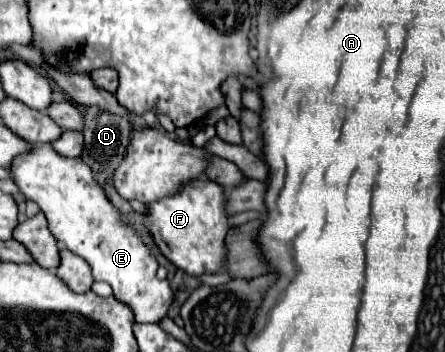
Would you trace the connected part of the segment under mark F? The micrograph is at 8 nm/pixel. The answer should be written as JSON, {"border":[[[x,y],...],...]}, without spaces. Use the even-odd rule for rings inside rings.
{"border":[[[202,178],[186,184],[180,194],[150,204],[148,224],[150,232],[162,254],[190,276],[218,274],[226,268],[224,238],[230,230],[228,224],[228,198],[220,184]]]}

